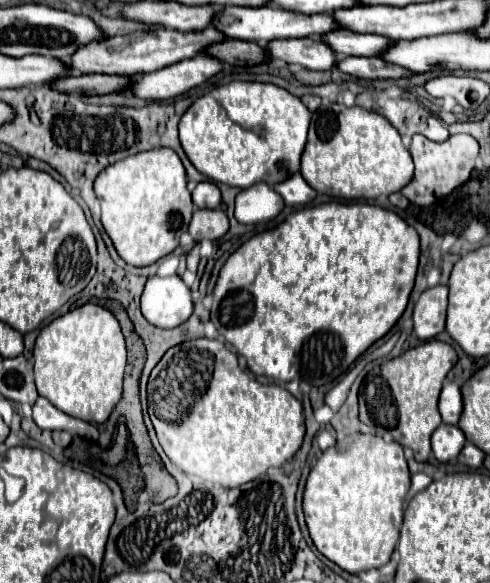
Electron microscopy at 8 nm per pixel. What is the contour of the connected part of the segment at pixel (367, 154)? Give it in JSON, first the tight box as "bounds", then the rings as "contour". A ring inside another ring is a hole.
{"bounds":[300,104,414,200],"contour":[[[328,104],[318,108],[312,114],[308,142],[302,152],[300,174],[316,192],[322,192],[328,196],[348,198],[348,200],[378,198],[382,194],[390,196],[400,188],[404,188],[404,184],[408,184],[408,180],[414,174],[414,164],[412,164],[410,152],[402,146],[400,134],[396,132],[396,128],[392,128],[392,124],[388,124],[388,120],[384,120],[384,116],[360,106],[346,108],[342,104]]]}

